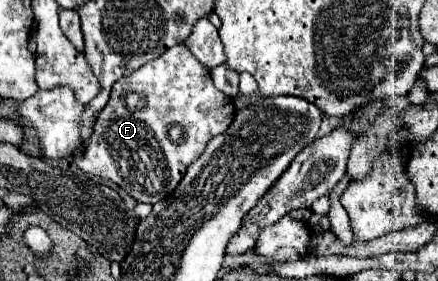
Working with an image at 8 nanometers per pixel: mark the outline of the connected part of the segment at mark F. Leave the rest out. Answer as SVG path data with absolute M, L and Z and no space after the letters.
M183 43L167 49L161 57L149 61L113 85L111 99L99 113L93 135L83 149L83 155L75 157L75 163L83 173L105 177L117 183L139 203L157 203L175 191L187 167L203 153L207 141L223 133L231 125L233 117L233 99L215 89L209 69L205 69Z

